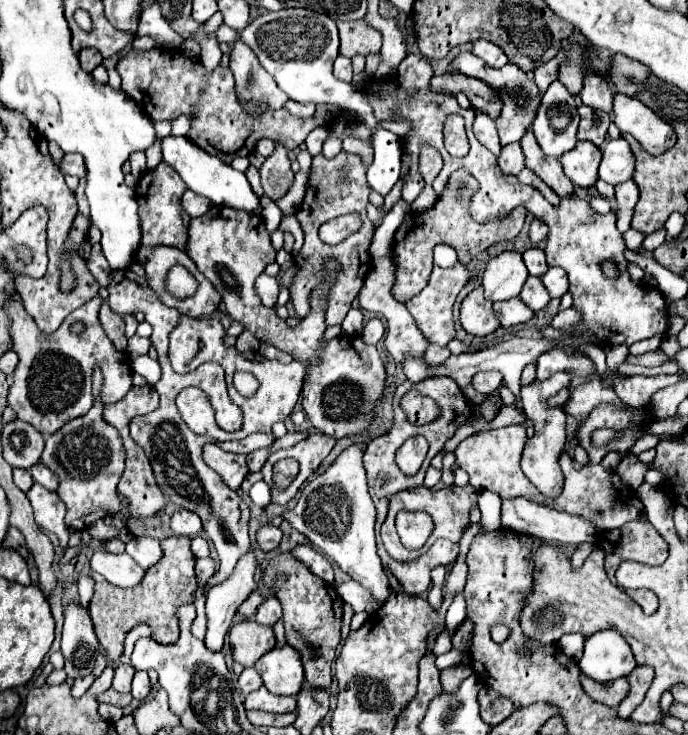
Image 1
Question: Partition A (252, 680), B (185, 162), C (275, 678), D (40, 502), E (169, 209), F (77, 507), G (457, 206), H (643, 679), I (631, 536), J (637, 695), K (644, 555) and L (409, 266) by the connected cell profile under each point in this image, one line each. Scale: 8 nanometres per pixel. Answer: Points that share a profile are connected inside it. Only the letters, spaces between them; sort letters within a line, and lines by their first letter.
A
B
C
D
E
F
G L
H J
I K

